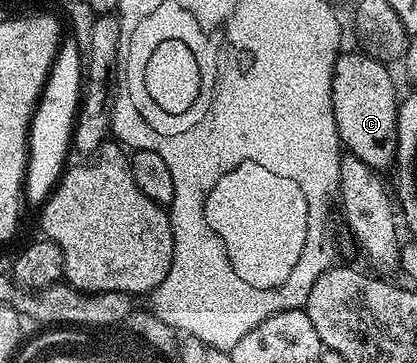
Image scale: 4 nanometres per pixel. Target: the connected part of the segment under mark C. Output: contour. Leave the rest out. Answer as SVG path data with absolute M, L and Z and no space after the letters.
M363 52L356 54L339 53L332 72L332 112L336 116L336 132L343 147L373 170L386 172L394 165L396 148L398 147L398 107L400 93L394 87L394 78L390 75L391 67L378 62Z

